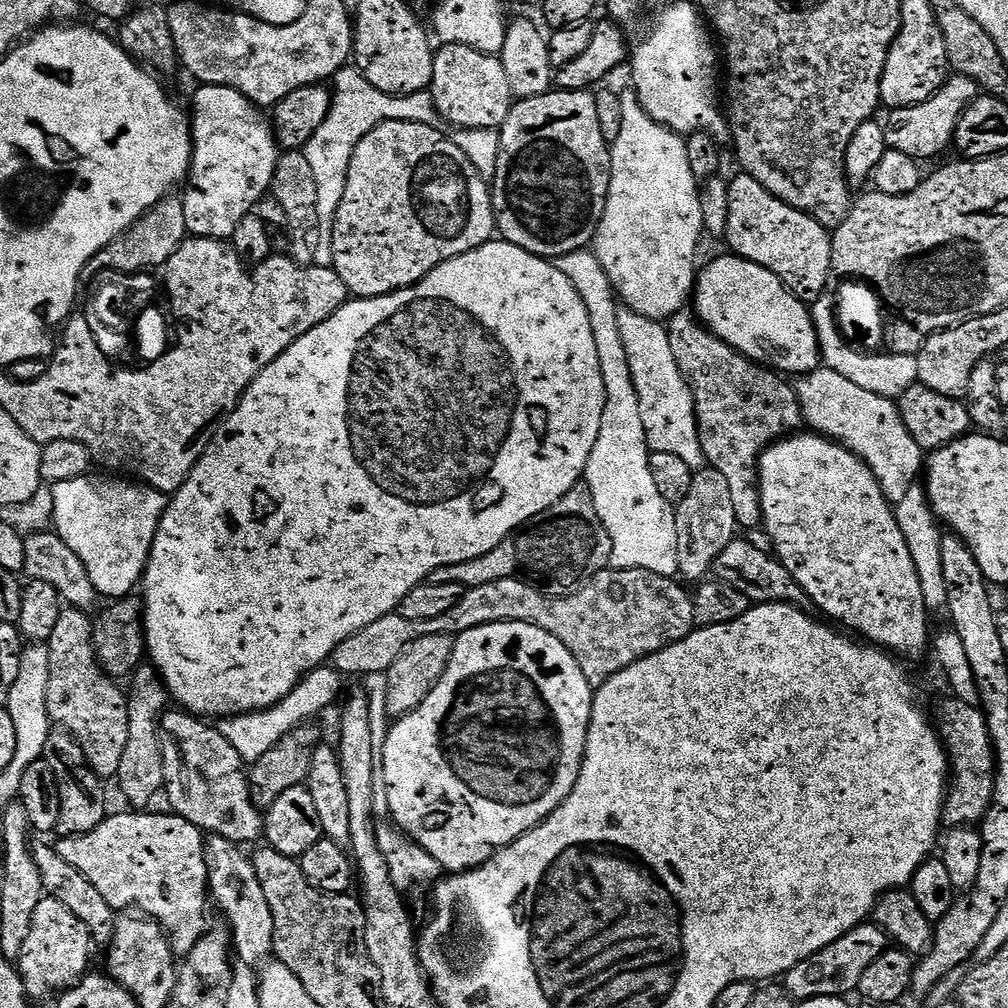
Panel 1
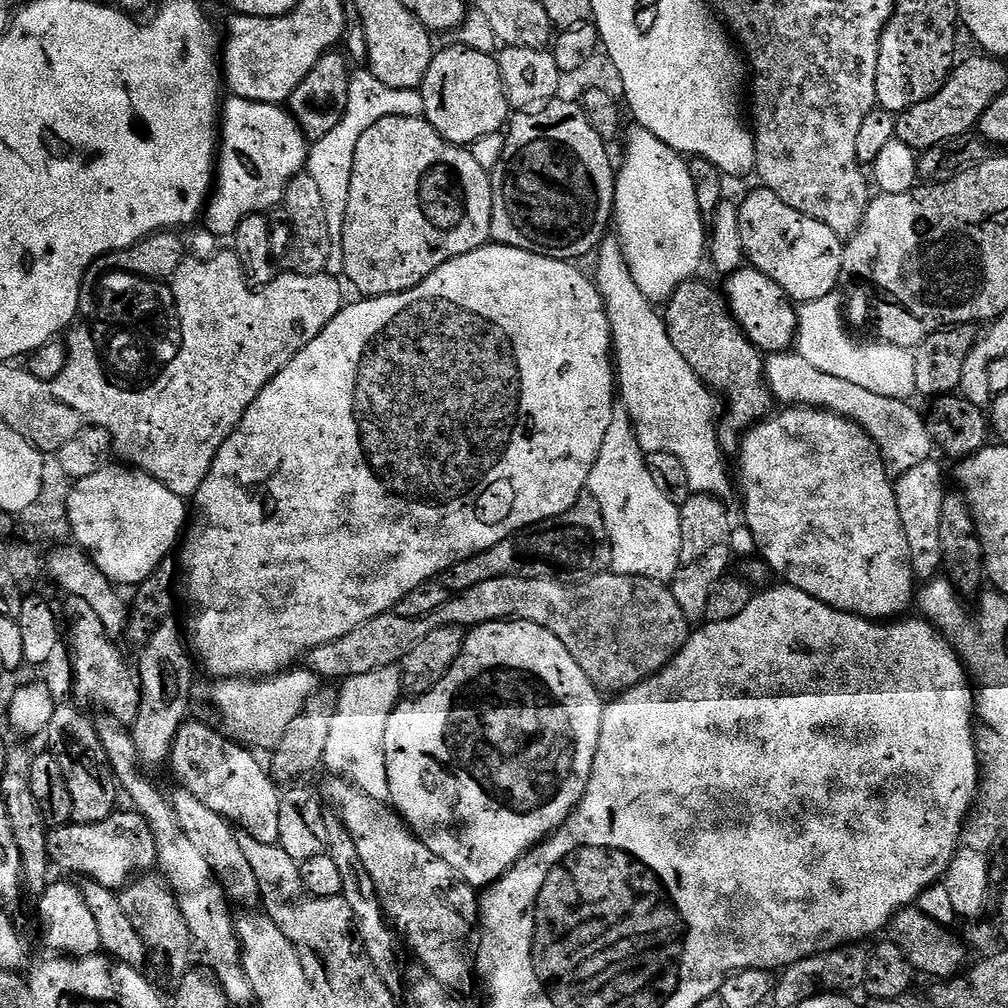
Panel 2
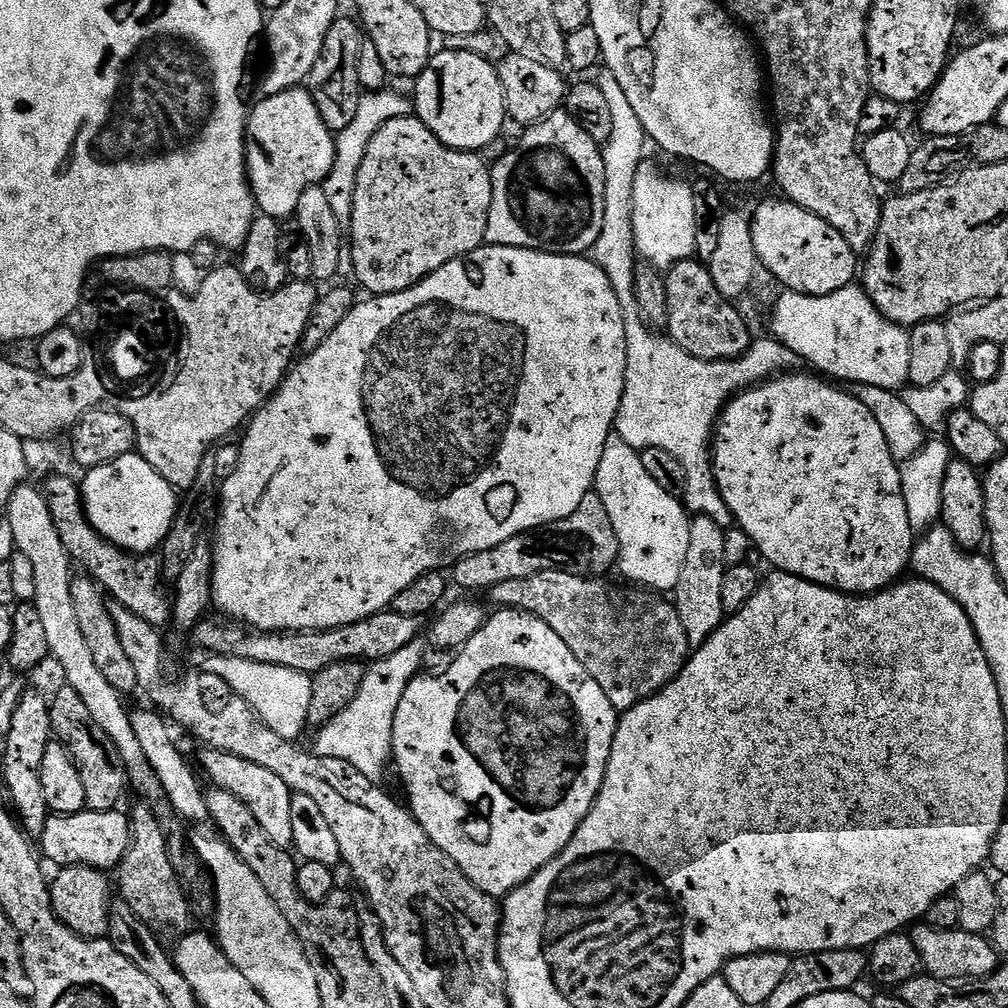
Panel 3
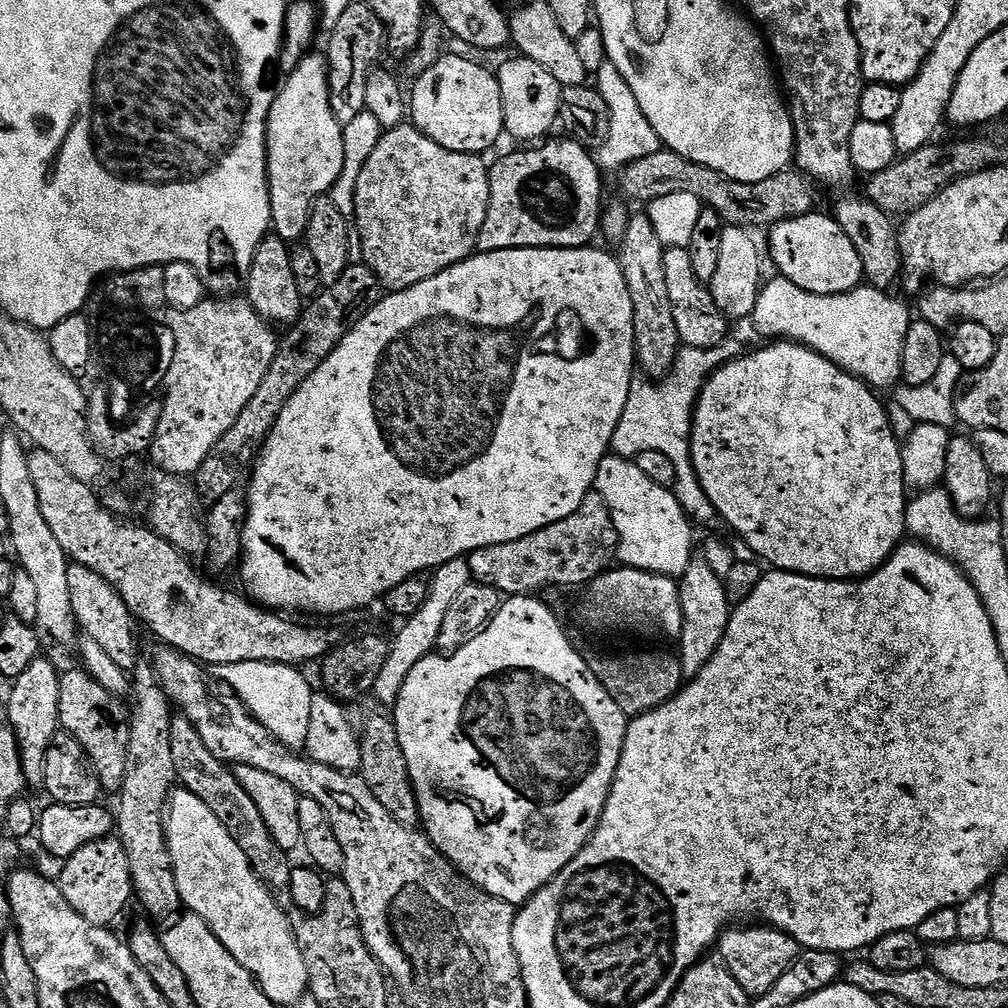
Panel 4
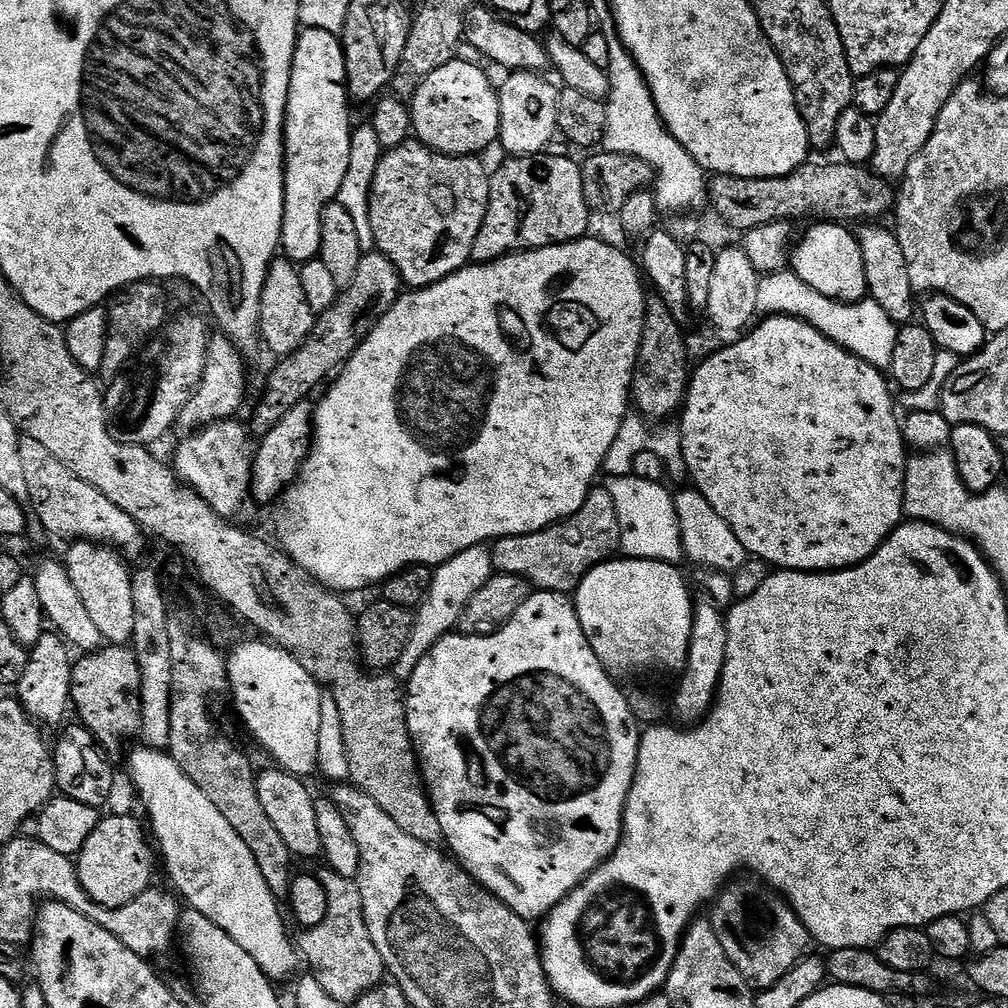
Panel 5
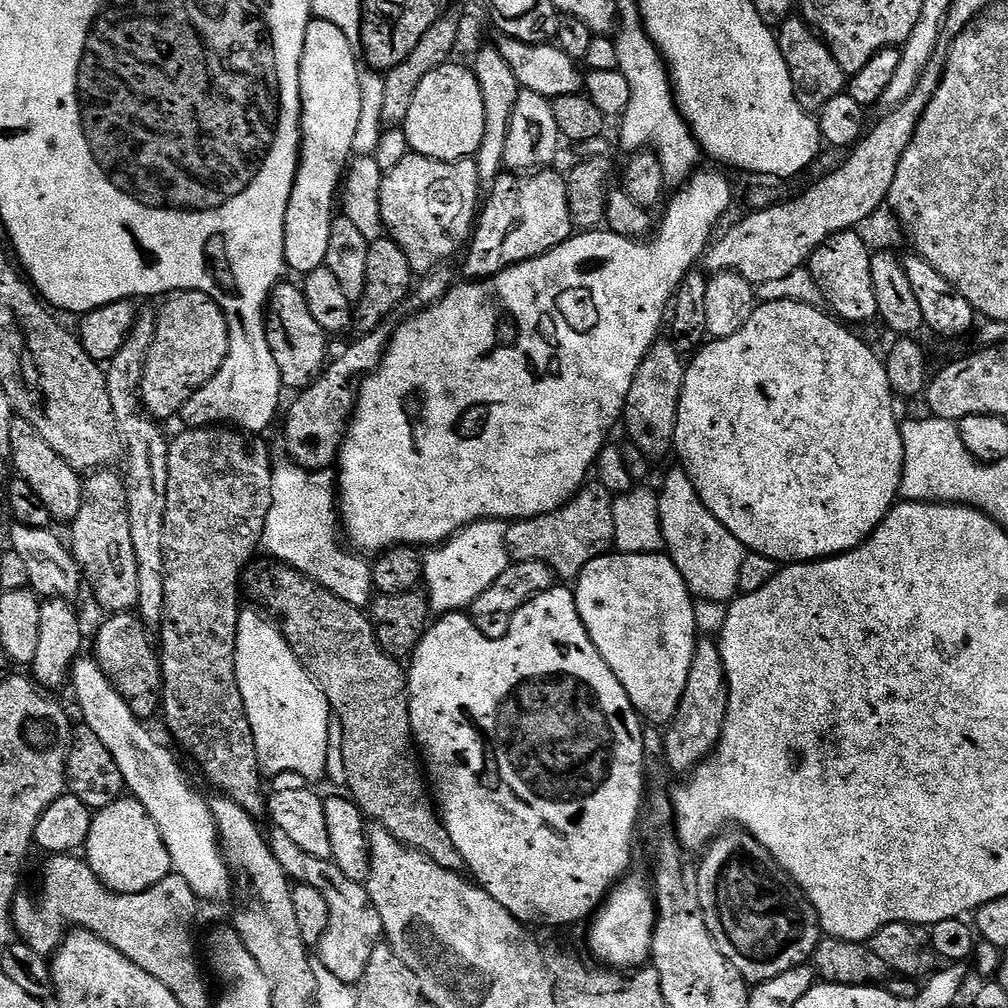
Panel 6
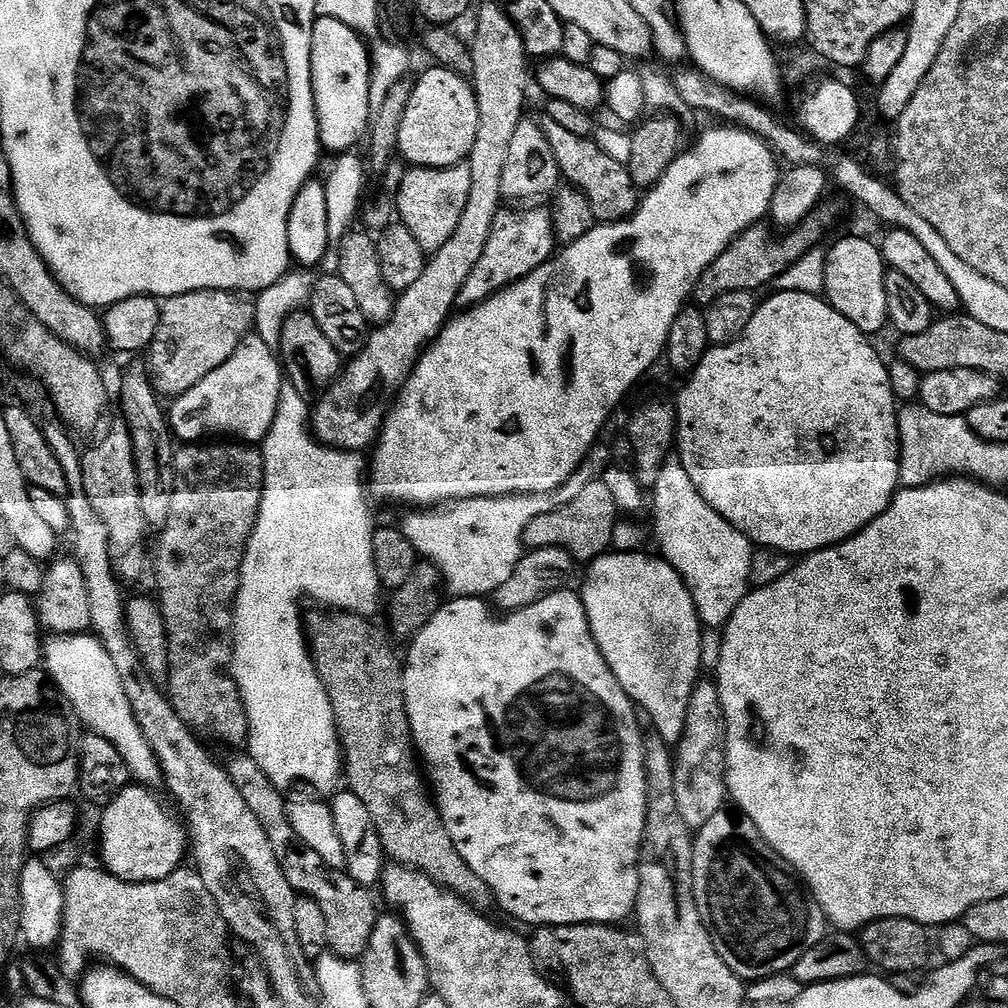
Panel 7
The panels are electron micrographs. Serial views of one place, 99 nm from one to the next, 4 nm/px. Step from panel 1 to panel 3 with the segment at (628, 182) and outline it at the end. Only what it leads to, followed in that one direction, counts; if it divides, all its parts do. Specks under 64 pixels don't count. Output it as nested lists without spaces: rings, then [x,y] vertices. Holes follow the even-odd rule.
[[[651,162],[641,164],[632,187],[632,233],[639,259],[661,270],[693,259],[696,226],[692,184],[683,184],[672,176],[660,176],[659,166]]]

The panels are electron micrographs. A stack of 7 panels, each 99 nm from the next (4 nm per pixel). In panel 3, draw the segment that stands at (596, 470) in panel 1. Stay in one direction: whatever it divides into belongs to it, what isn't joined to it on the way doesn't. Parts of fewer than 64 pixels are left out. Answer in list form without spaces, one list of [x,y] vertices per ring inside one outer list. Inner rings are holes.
[[[615,434],[608,437],[602,450],[594,491],[602,498],[602,506],[606,506],[606,514],[610,514],[610,523],[614,525],[614,534],[618,534],[618,572],[628,579],[625,581],[657,594],[675,593],[678,578],[682,578],[682,566],[686,566],[686,550],[690,550],[692,521],[683,503],[666,494],[650,478],[646,466],[642,466],[640,452]]]

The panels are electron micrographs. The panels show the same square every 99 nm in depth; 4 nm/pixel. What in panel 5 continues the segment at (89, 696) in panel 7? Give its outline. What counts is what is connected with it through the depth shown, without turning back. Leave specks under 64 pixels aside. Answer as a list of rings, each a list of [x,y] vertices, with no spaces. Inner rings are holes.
[[[140,746],[129,758],[128,768],[132,771],[132,780],[136,783],[137,790],[140,791],[141,802],[148,804],[148,816],[152,819],[150,832],[158,845],[159,855],[160,852],[164,855],[164,864],[168,867],[169,878],[172,879],[171,887],[179,893],[187,907],[198,910],[198,914],[206,914],[206,918],[210,918],[214,926],[222,926],[222,930],[226,930],[226,934],[230,934],[230,938],[234,938],[234,942],[238,942],[238,946],[242,946],[242,950],[246,950],[246,954],[250,954],[250,958],[258,962],[269,980],[279,982],[286,979],[296,968],[298,948],[294,940],[288,937],[281,901],[270,890],[266,878],[262,878],[262,870],[258,870],[258,862],[254,862],[254,854],[250,854],[246,842],[238,838],[234,826],[230,826],[230,822],[222,818],[218,806],[214,806],[214,802],[210,802],[210,798],[206,798],[206,794],[202,794],[202,790],[198,790],[198,786],[194,786],[190,778],[186,778],[186,774],[167,751]]]

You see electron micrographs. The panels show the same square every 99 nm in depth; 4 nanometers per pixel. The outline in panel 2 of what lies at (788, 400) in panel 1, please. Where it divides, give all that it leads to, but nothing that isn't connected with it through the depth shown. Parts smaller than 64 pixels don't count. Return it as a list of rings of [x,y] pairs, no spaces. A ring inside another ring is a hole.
[[[693,278],[680,286],[672,297],[666,301],[663,309],[664,325],[668,327],[670,342],[674,342],[674,350],[690,362],[690,370],[698,374],[698,378],[712,389],[713,393],[728,395],[728,413],[723,413],[722,419],[718,424],[720,433],[720,447],[725,453],[732,454],[739,449],[742,437],[749,428],[755,428],[757,424],[768,419],[773,411],[774,397],[768,389],[768,381],[764,375],[765,357],[759,348],[754,347],[744,331],[736,325],[736,320],[732,317],[732,311],[728,308],[728,301],[725,293],[716,288],[711,288],[706,281],[701,278]]]

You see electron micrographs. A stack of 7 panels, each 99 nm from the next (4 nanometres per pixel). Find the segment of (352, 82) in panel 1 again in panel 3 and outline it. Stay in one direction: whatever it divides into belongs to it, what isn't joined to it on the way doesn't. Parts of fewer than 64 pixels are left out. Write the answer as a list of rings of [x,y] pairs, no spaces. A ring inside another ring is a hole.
[[[365,91],[358,102],[358,111],[354,114],[354,122],[346,126],[336,136],[336,157],[330,170],[330,174],[324,179],[323,187],[326,190],[326,199],[334,210],[334,218],[342,226],[352,223],[352,211],[354,210],[354,186],[358,182],[358,170],[362,170],[362,158],[366,158],[366,146],[370,146],[370,138],[378,134],[386,122],[394,118],[413,115],[414,104],[411,99],[399,96],[396,92],[368,92]]]

